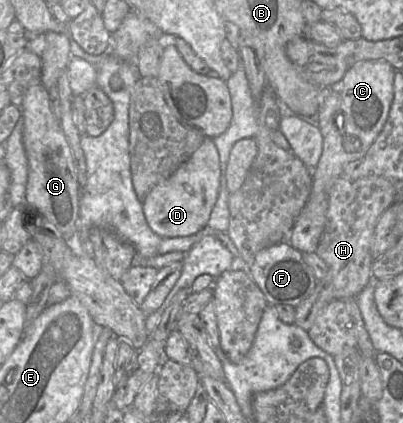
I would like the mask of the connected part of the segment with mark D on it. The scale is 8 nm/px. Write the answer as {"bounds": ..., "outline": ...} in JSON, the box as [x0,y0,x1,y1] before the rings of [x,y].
{"bounds":[143,139,222,238],"outline":[[[206,139],[175,173],[151,189],[143,198],[143,212],[152,231],[162,238],[199,234],[206,228],[218,199],[222,174],[218,149],[212,139]]]}

